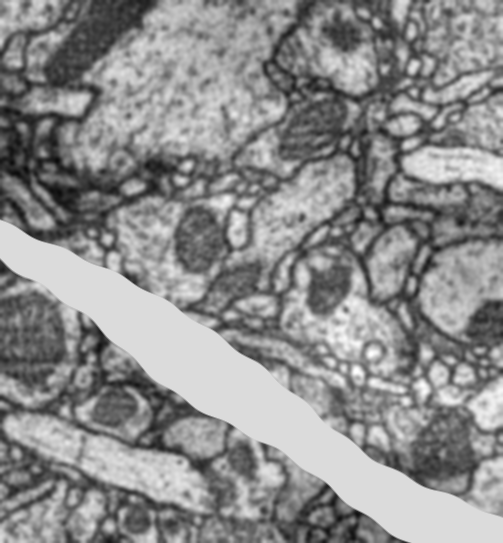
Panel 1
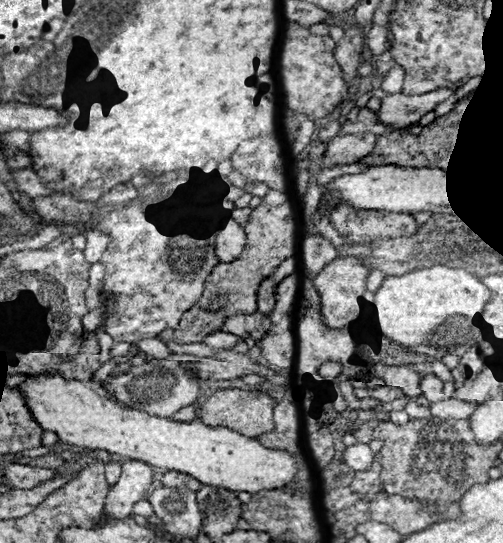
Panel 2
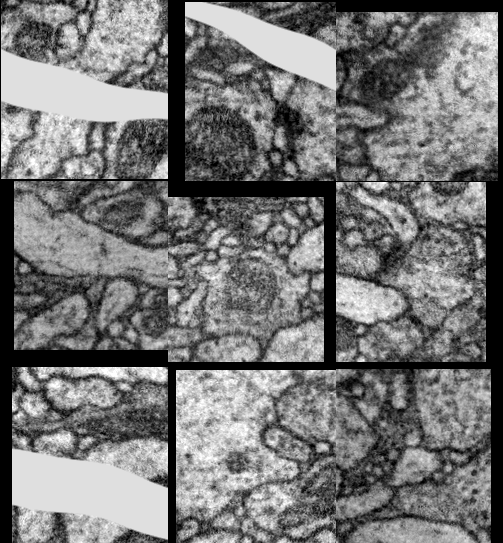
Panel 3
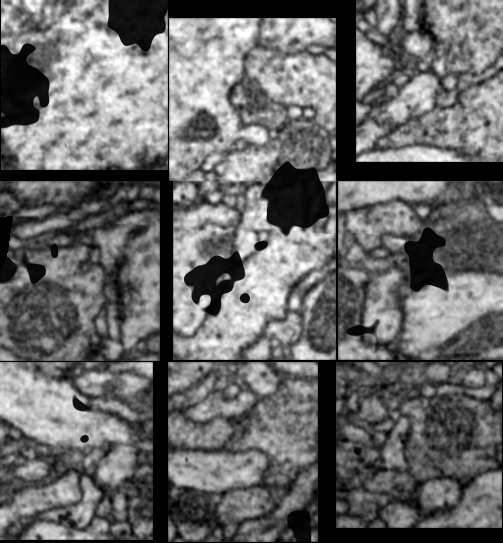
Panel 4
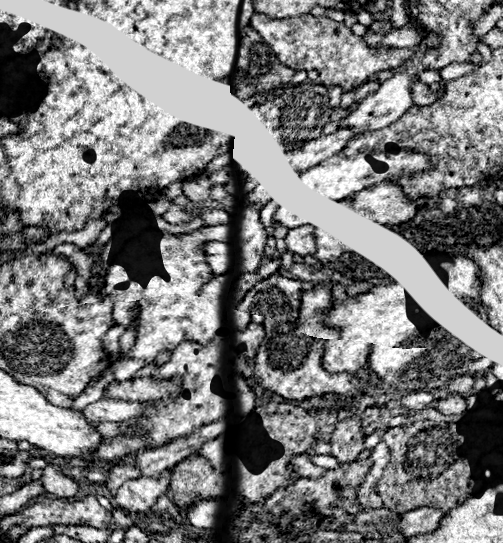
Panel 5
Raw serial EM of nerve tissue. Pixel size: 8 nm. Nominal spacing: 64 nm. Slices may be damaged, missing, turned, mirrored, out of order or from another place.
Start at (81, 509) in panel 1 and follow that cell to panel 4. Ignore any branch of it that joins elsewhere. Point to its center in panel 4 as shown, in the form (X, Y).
(117, 467)

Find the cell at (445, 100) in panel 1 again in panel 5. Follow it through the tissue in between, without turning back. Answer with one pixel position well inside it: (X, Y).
(392, 100)

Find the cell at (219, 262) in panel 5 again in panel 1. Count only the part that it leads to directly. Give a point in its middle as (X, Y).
(238, 227)

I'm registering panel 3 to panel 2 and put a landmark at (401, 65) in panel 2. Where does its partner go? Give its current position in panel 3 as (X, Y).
(420, 419)

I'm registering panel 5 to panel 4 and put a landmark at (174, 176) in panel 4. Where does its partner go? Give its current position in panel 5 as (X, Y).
(173, 178)

